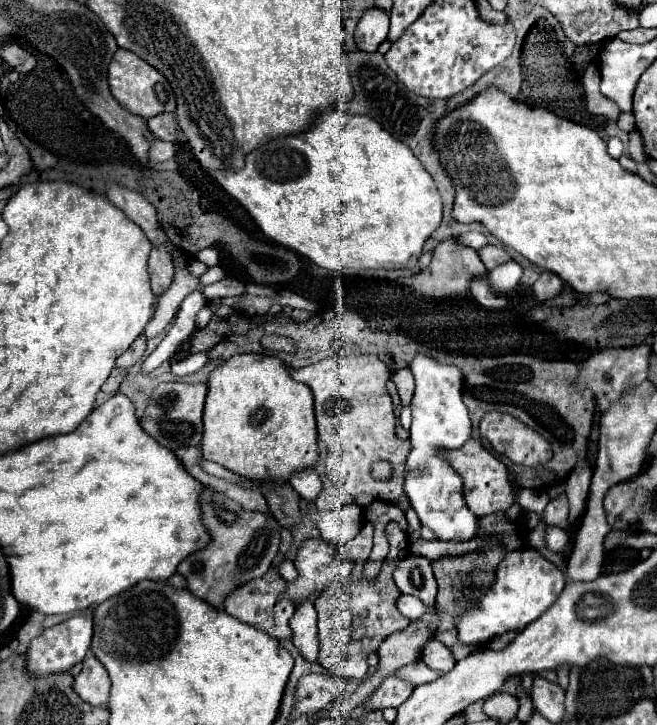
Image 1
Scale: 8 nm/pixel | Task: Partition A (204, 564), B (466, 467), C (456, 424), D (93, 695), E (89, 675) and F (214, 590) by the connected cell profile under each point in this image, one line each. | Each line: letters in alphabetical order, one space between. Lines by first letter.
A F
B
C
D E

